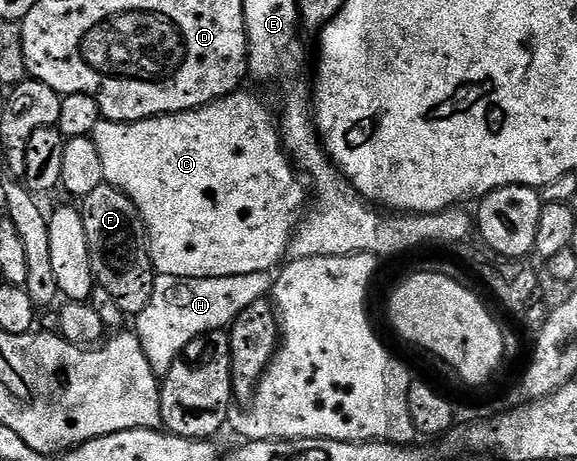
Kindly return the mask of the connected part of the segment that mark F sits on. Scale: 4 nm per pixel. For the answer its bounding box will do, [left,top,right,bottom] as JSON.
[80,184,156,316]

